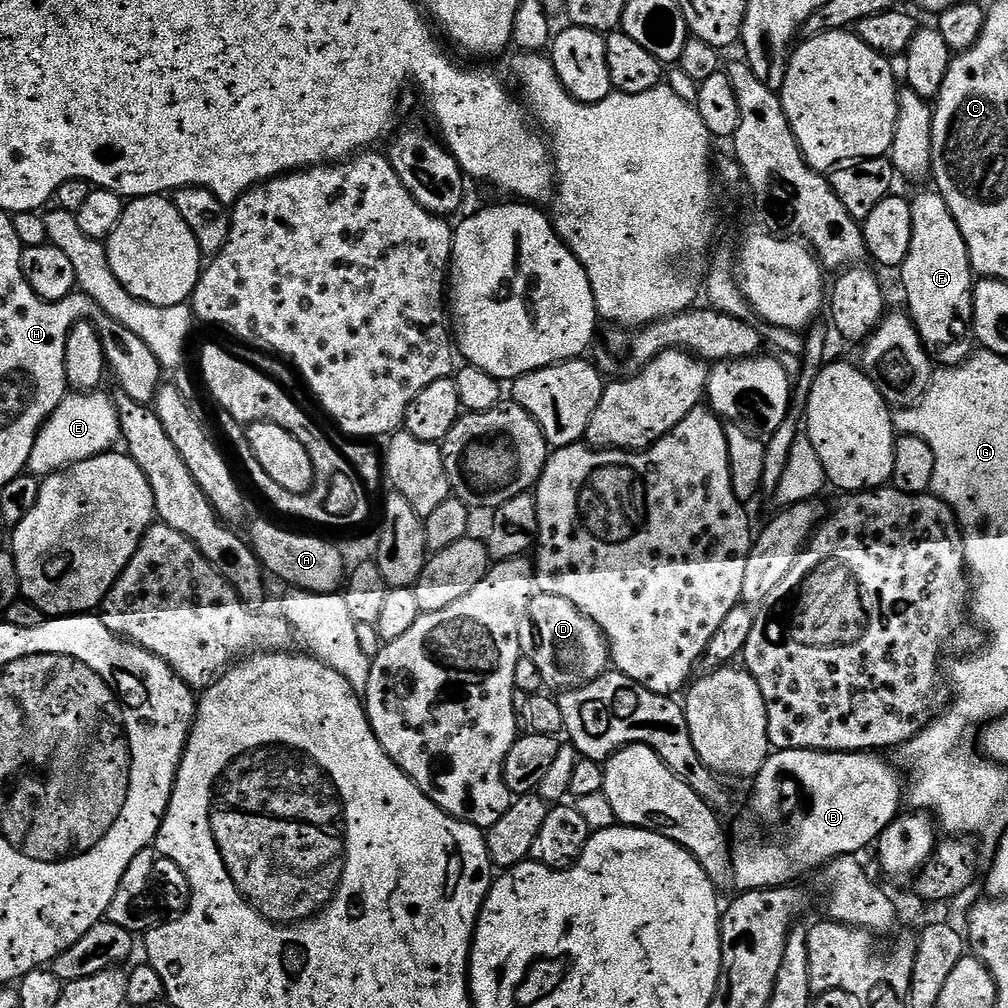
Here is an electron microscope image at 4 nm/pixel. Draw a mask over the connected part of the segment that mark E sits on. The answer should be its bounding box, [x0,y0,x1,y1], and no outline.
[27,390,120,478]

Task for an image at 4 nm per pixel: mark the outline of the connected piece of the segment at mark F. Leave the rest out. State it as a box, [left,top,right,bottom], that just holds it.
[901,190,976,367]

